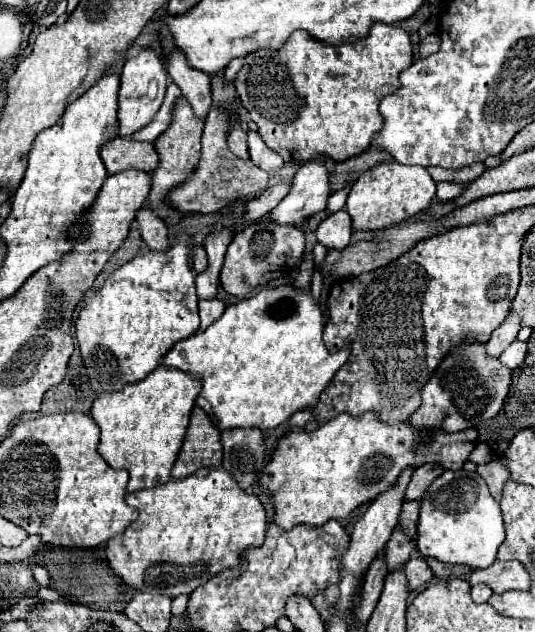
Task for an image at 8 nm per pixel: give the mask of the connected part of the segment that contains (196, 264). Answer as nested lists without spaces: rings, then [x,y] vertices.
[[[196,246],[196,250],[194,250],[192,268],[194,268],[196,274],[202,274],[202,272],[208,268],[208,256],[206,256],[206,252],[204,252],[202,246]]]

